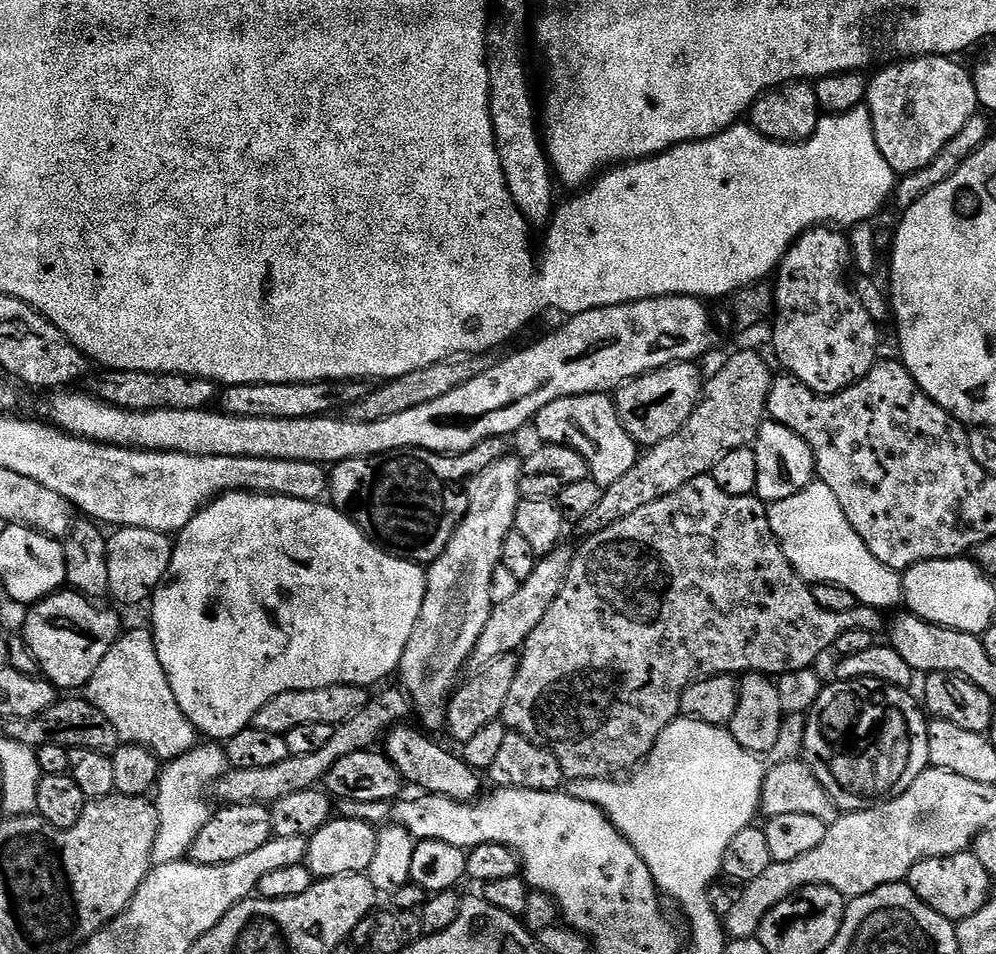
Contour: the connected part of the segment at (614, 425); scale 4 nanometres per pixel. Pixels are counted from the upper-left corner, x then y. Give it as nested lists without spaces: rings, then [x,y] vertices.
[[[602,392],[558,398],[558,402],[542,406],[534,421],[535,428],[544,444],[561,444],[570,450],[578,450],[578,454],[586,458],[591,479],[597,480],[603,489],[618,482],[622,474],[630,474],[642,455],[636,439],[620,421],[615,399]]]

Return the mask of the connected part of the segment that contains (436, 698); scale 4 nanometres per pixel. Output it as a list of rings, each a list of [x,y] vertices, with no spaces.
[[[509,454],[494,462],[467,485],[468,512],[464,521],[458,526],[454,538],[450,538],[444,553],[426,572],[428,585],[422,614],[410,642],[406,642],[398,677],[403,691],[412,701],[415,715],[420,715],[419,723],[428,730],[445,727],[449,701],[461,679],[460,671],[465,671],[472,651],[492,617],[491,584],[496,568],[501,565],[502,548],[514,531],[516,511],[522,499],[522,464],[514,456]]]

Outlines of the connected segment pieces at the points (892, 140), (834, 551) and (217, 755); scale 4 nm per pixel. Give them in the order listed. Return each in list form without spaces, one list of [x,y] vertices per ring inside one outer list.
[[[913,56],[881,67],[879,69],[881,72],[876,77],[872,76],[869,79],[866,107],[872,116],[872,124],[876,127],[876,140],[880,143],[882,154],[886,158],[886,162],[890,162],[890,166],[896,171],[897,177],[909,176],[914,174],[914,170],[922,170],[922,166],[930,166],[930,162],[934,162],[934,158],[938,158],[938,154],[942,154],[942,148],[950,142],[950,138],[954,138],[954,134],[958,134],[958,130],[962,130],[962,126],[966,126],[966,122],[970,122],[970,118],[977,115],[980,99],[976,93],[973,73],[969,69],[967,72],[958,61],[959,59],[950,56]]]
[[[813,482],[794,498],[771,505],[768,521],[779,538],[781,546],[794,570],[803,580],[818,584],[841,584],[854,594],[861,605],[887,609],[887,604],[900,604],[904,598],[904,581],[901,573],[887,568],[866,546],[866,542],[850,526],[834,490],[830,486]]]
[[[216,742],[197,743],[196,747],[177,760],[167,761],[163,765],[158,791],[154,796],[160,825],[158,838],[154,838],[153,865],[178,862],[188,856],[194,838],[198,838],[202,826],[206,826],[214,811],[213,805],[208,805],[208,796],[210,800],[216,781],[221,780],[229,771],[228,756]]]

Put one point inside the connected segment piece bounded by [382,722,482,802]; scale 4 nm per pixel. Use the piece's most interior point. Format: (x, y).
(417, 758)

